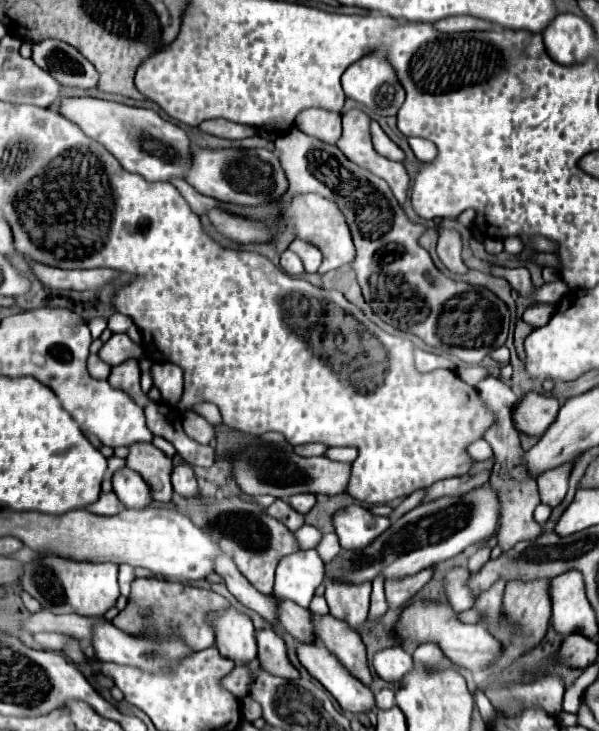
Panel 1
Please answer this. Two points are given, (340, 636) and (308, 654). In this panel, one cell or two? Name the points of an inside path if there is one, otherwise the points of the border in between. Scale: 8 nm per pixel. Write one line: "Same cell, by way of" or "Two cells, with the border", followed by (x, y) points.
Two cells, with the border (319, 642), (322, 642), (324, 647), (338, 658), (338, 661), (351, 673), (351, 676), (356, 677), (358, 681), (370, 687)

